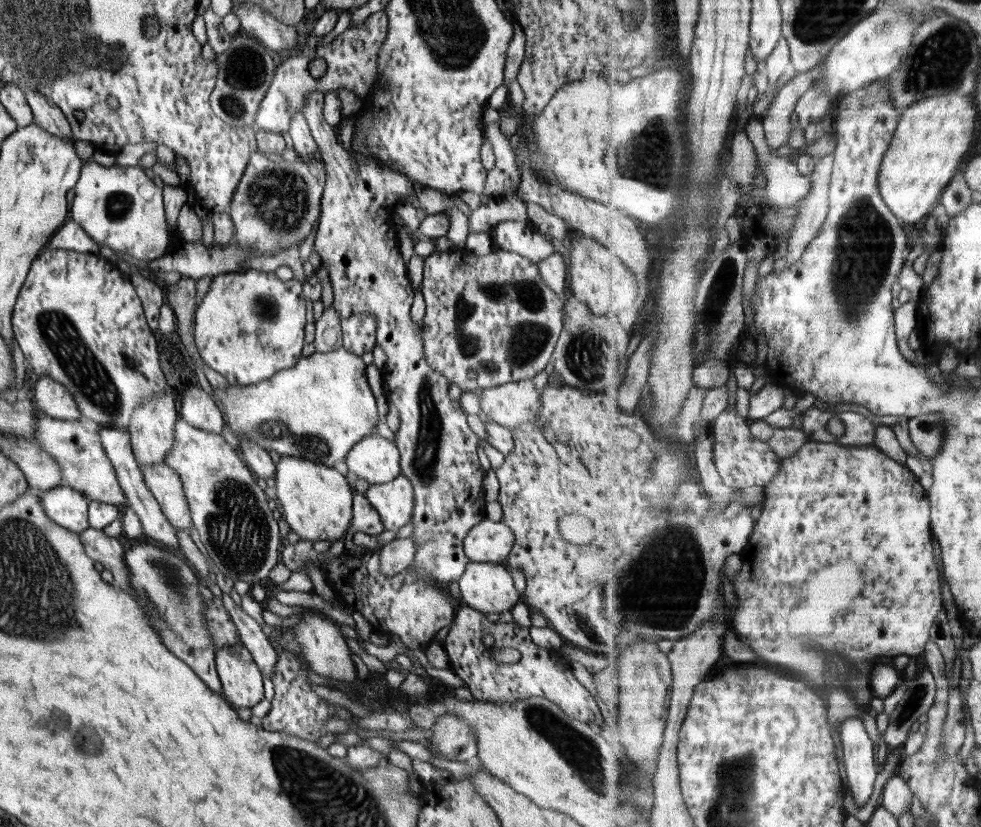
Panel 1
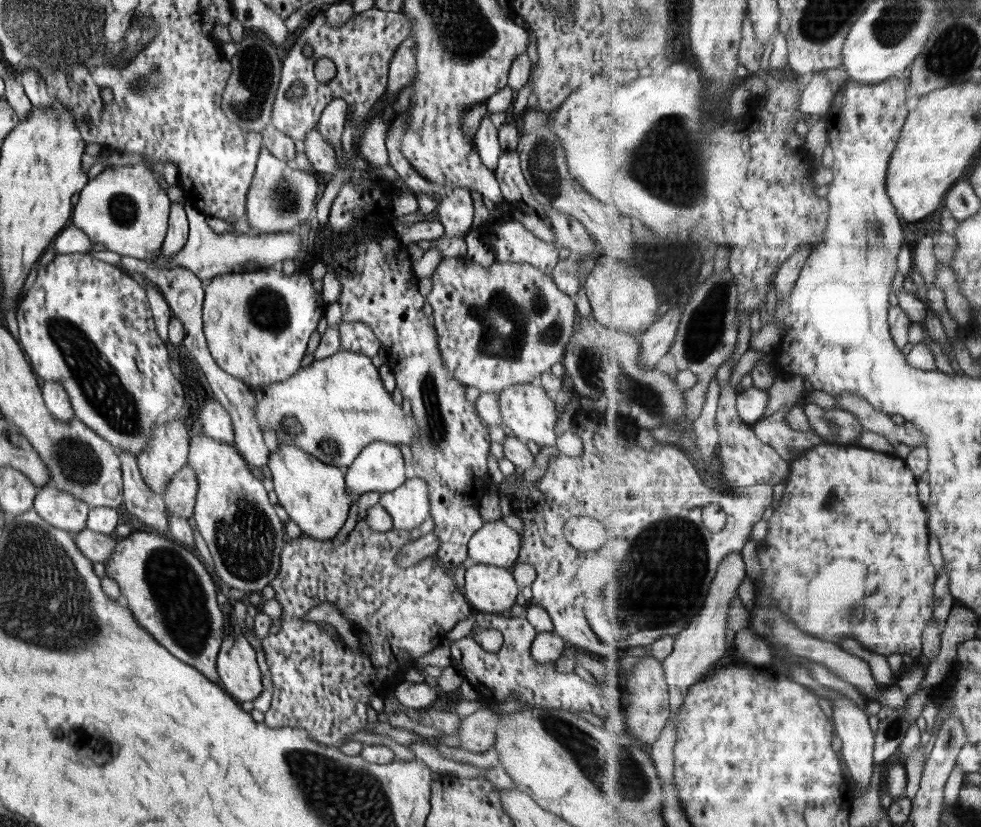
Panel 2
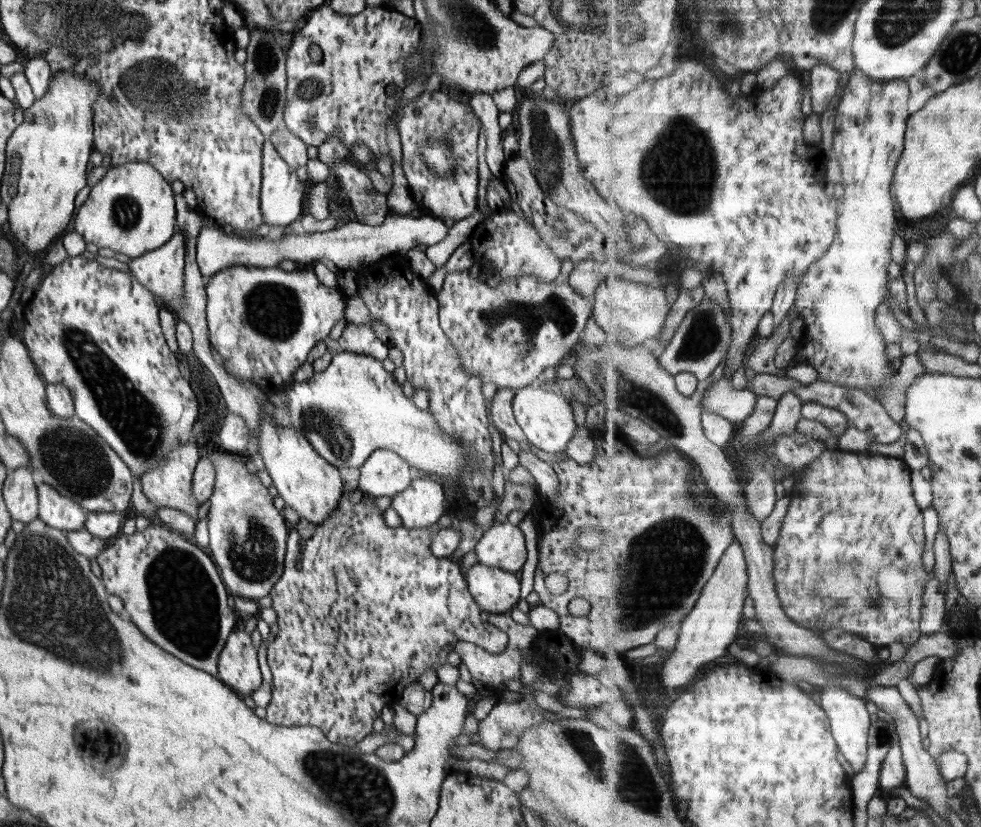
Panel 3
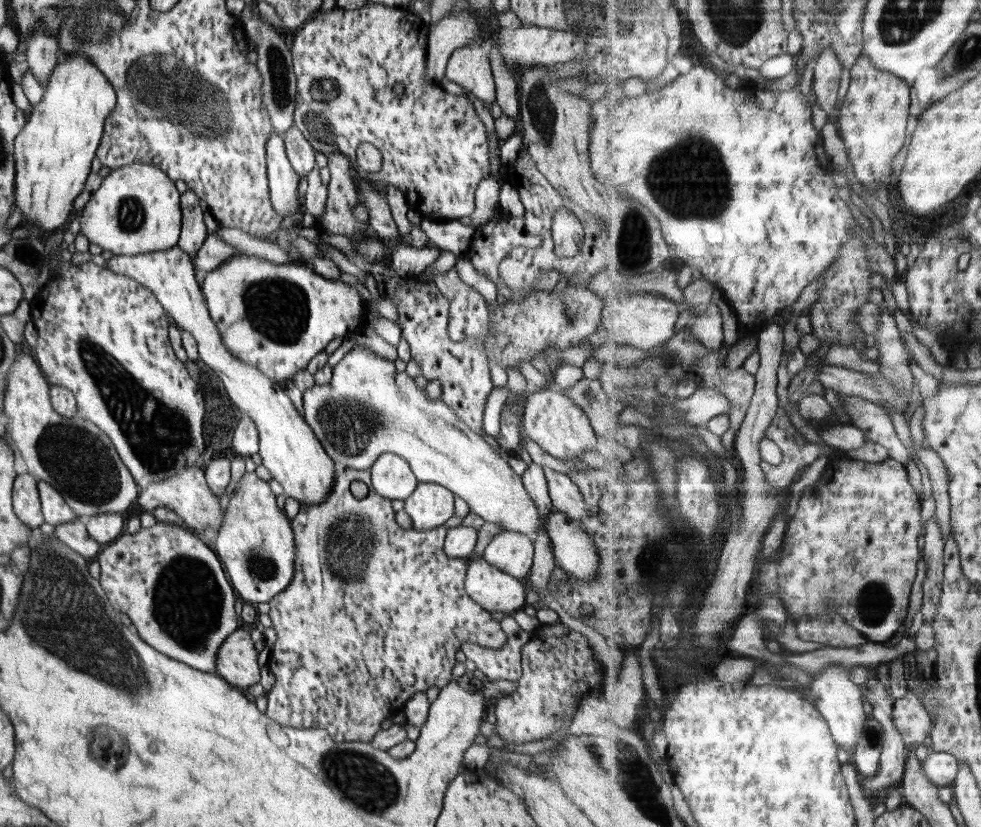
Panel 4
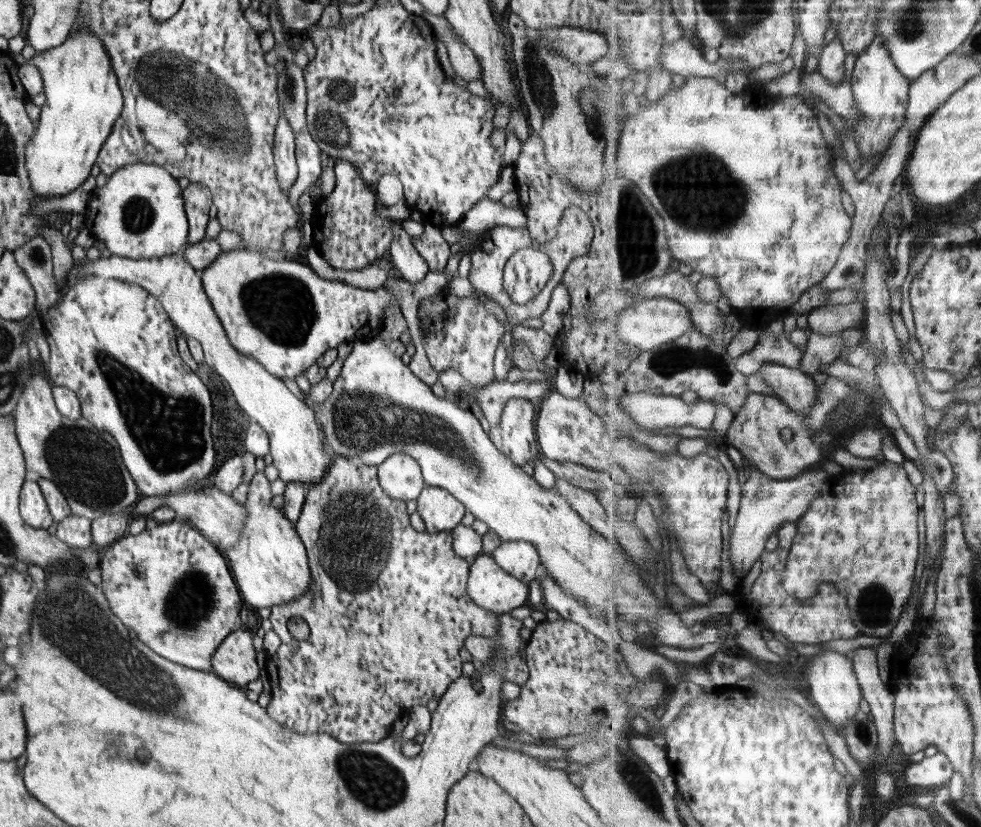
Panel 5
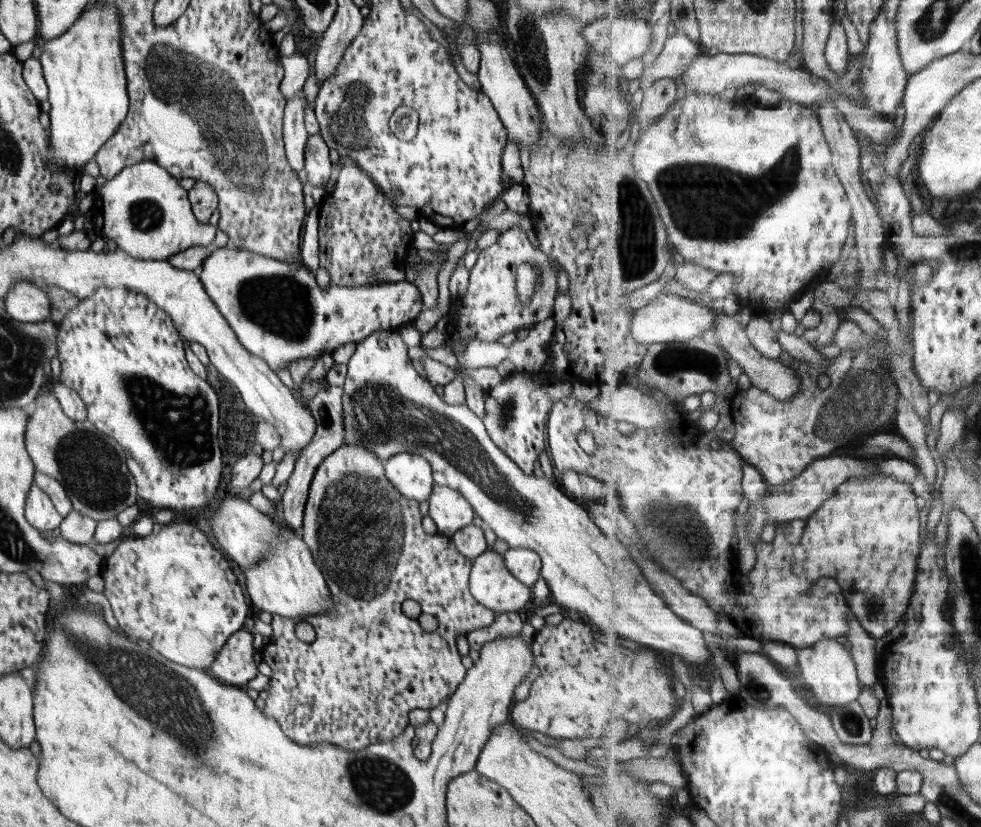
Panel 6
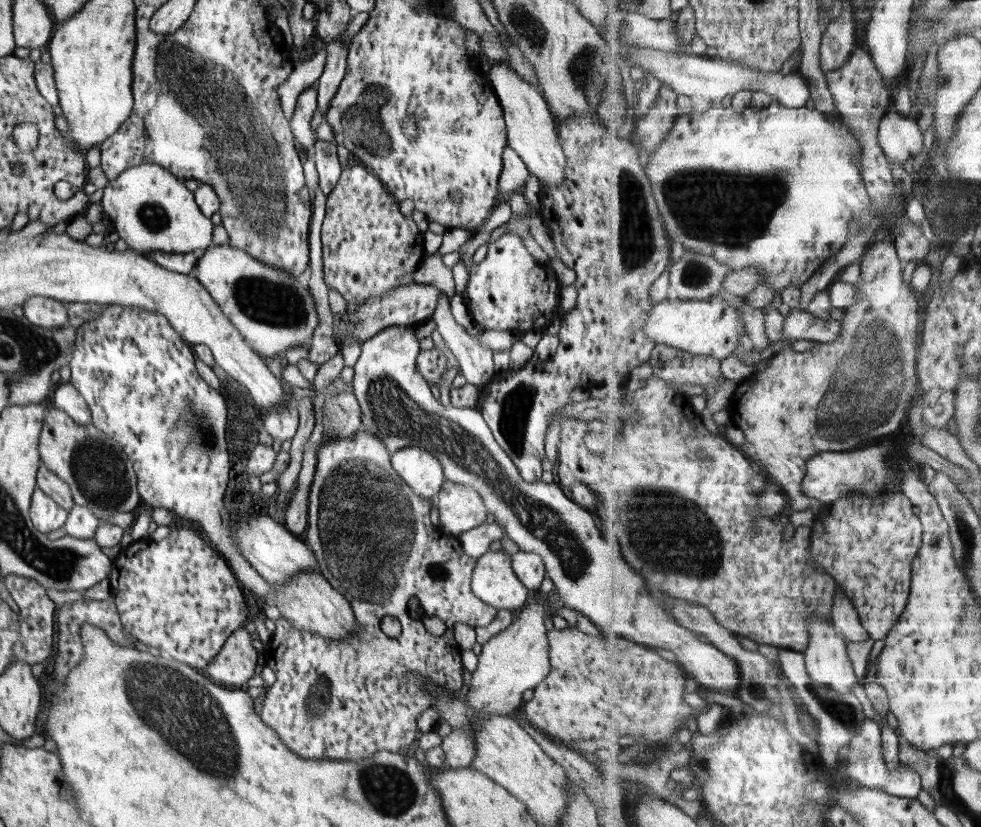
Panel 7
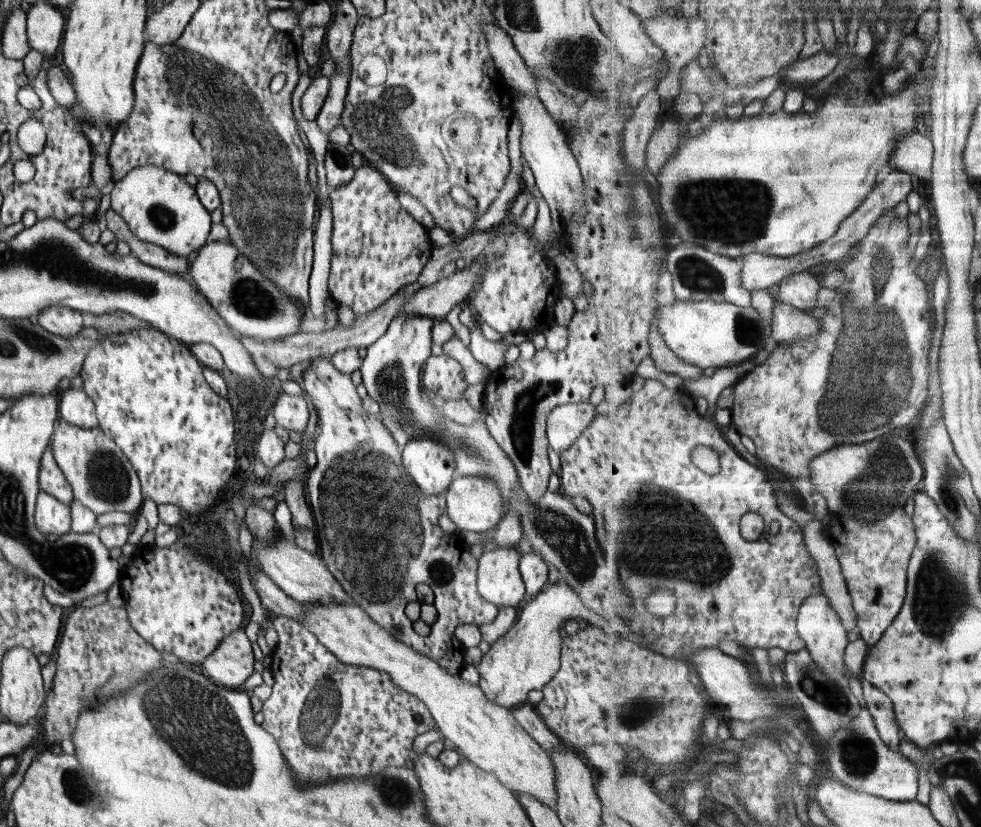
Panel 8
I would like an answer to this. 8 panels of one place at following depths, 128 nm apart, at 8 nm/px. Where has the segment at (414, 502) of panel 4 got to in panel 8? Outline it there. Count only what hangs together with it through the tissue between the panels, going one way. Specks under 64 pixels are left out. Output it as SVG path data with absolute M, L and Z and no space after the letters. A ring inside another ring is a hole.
M455 476L445 493L446 514L460 531L484 533L499 524L506 501L498 493L497 487L483 477Z

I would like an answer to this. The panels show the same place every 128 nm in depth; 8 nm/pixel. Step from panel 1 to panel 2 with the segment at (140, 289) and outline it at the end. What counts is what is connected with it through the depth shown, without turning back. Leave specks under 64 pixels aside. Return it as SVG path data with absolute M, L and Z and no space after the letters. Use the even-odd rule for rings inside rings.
M120 264L118 266L129 274L144 290L146 290L146 296L148 296L148 302L150 302L150 308L154 316L154 324L156 324L156 332L158 336L166 343L168 338L168 325L170 325L170 319L173 316L171 308L168 306L168 302L164 298L164 295L159 291L157 287L153 288L146 284L145 276L140 275L137 272L129 272L125 267Z

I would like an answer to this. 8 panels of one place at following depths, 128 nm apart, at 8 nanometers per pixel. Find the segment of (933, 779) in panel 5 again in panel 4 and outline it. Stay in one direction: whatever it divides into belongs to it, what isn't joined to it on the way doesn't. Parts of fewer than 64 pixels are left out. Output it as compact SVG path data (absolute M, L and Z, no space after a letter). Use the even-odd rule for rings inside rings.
M932 752L925 759L926 773L942 786L954 786L962 772L960 758L953 752Z

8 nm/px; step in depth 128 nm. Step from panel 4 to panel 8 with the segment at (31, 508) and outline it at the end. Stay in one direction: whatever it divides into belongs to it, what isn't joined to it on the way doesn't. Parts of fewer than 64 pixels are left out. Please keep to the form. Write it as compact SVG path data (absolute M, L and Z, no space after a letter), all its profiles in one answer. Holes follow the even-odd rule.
M40 491L35 508L35 526L44 535L58 535L60 538L70 533L70 505L59 502L50 494Z

